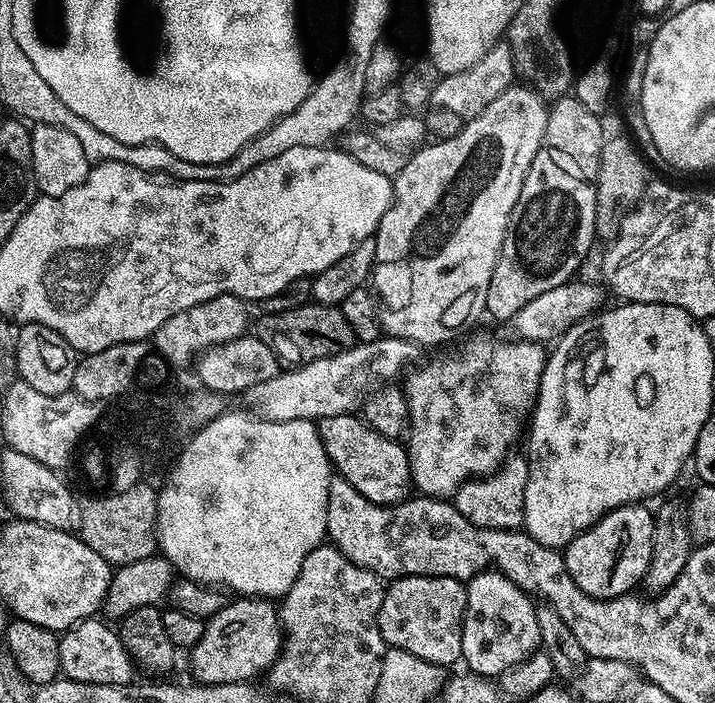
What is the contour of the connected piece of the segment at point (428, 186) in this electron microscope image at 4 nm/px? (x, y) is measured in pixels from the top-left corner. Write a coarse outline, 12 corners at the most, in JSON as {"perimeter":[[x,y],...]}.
{"perimeter":[[519,82],[394,178],[387,335],[485,315],[548,108]]}

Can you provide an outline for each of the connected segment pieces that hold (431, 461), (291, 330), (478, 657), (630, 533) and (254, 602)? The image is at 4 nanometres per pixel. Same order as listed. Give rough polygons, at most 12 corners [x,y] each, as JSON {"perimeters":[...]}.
{"perimeters":[[[476,348],[407,373],[417,493],[496,471],[546,348]],[[309,302],[263,318],[288,366],[358,342],[343,311]],[[502,573],[466,584],[462,660],[503,677],[541,647],[533,597]],[[606,513],[563,549],[599,600],[627,596],[650,566],[656,516]],[[236,598],[190,649],[201,684],[243,684],[282,651],[277,605]]]}

